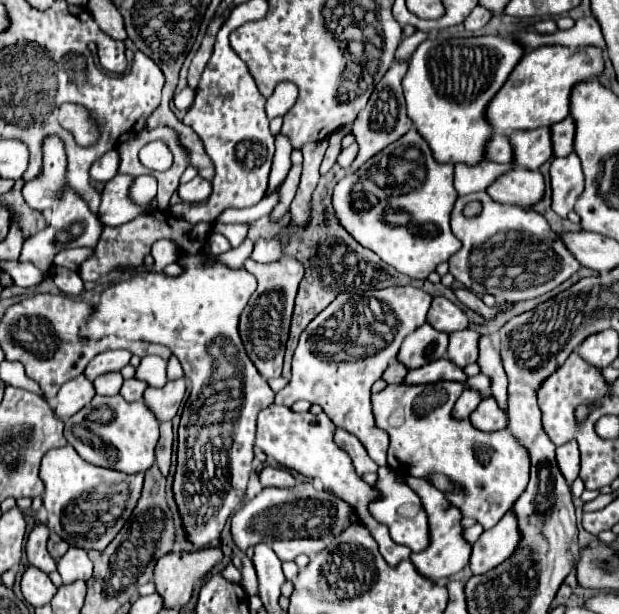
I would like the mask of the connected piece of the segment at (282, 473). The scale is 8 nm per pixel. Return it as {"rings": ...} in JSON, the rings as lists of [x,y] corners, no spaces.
{"rings":[[[264,467],[260,471],[260,481],[264,487],[294,487],[296,479],[288,469],[274,469],[274,467]]]}

